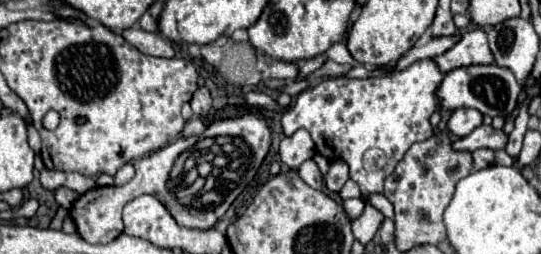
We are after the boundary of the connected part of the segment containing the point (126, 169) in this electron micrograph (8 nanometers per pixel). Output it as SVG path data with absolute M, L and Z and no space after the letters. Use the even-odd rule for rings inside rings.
M125 163L123 167L119 167L119 171L117 171L117 175L115 175L115 185L123 185L123 183L131 181L133 175L135 175L133 165L131 165L131 163Z

